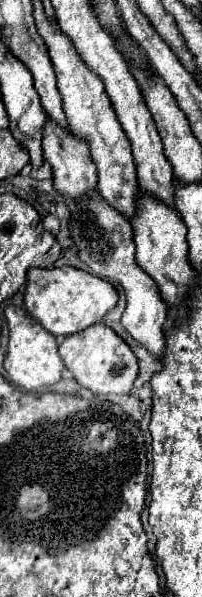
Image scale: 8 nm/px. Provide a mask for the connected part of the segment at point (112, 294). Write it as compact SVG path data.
M73 266L61 268L33 268L27 272L27 286L23 294L27 312L53 336L69 336L101 322L101 318L117 304L117 290L103 278Z

